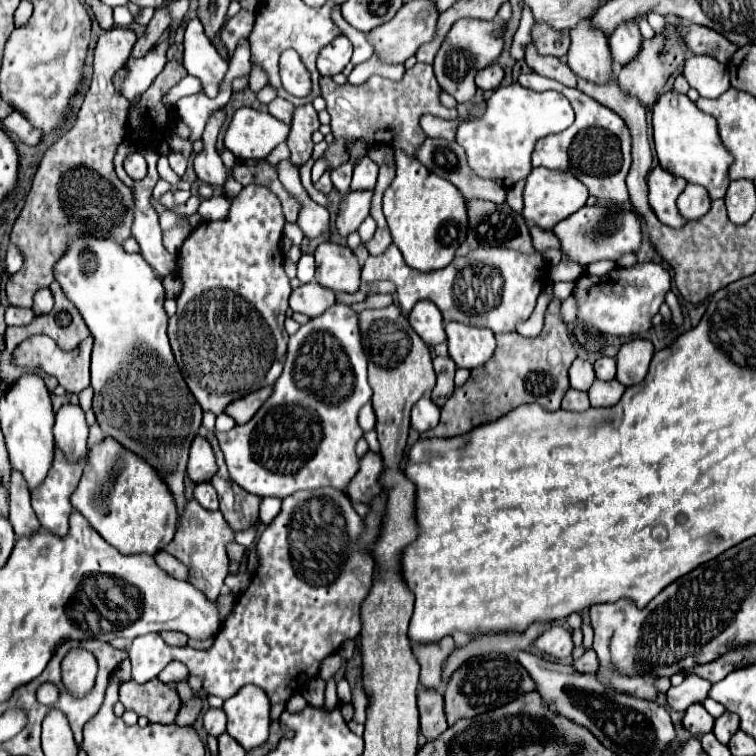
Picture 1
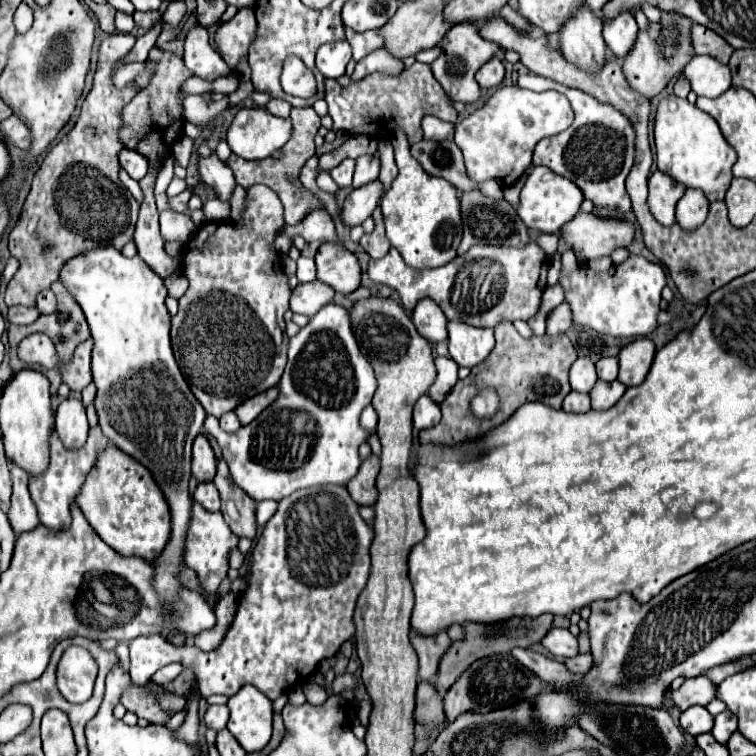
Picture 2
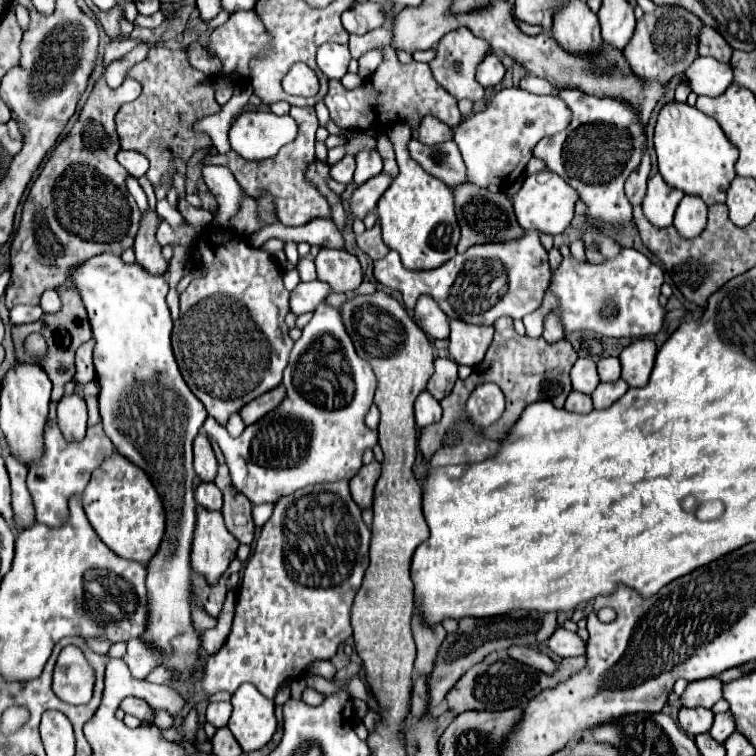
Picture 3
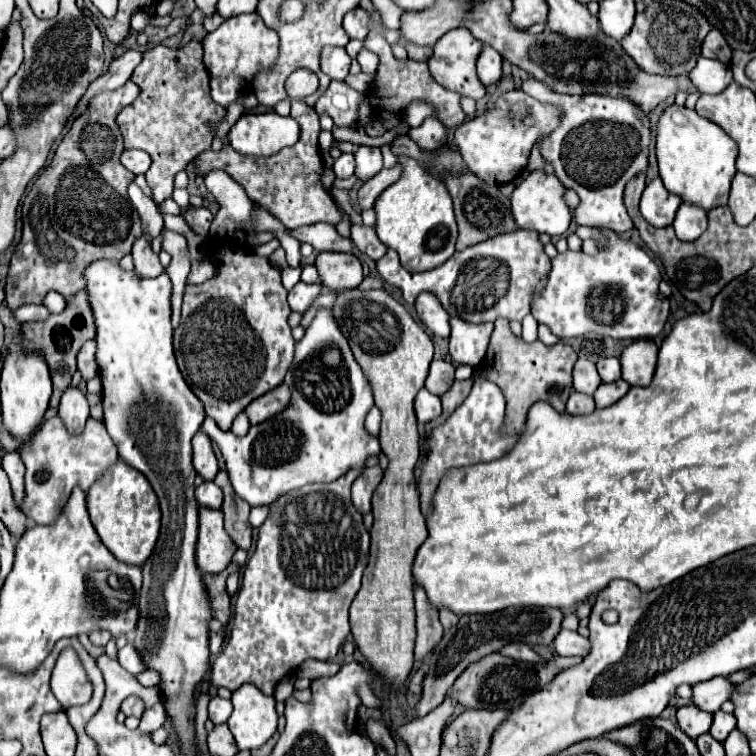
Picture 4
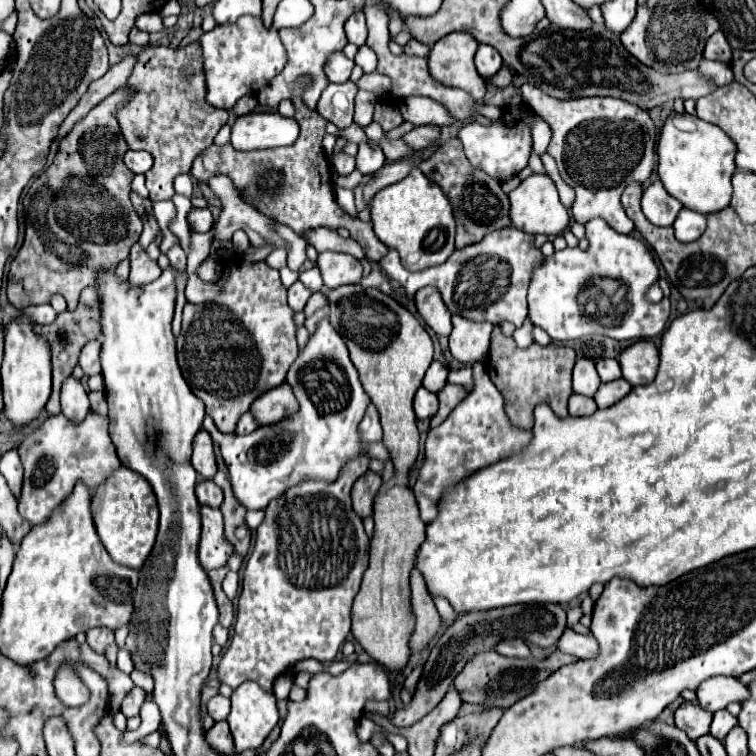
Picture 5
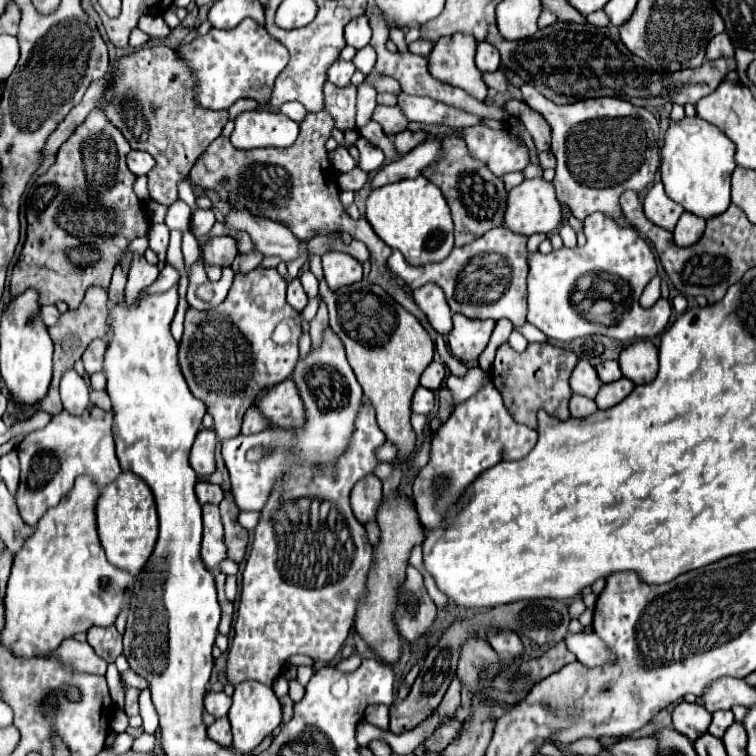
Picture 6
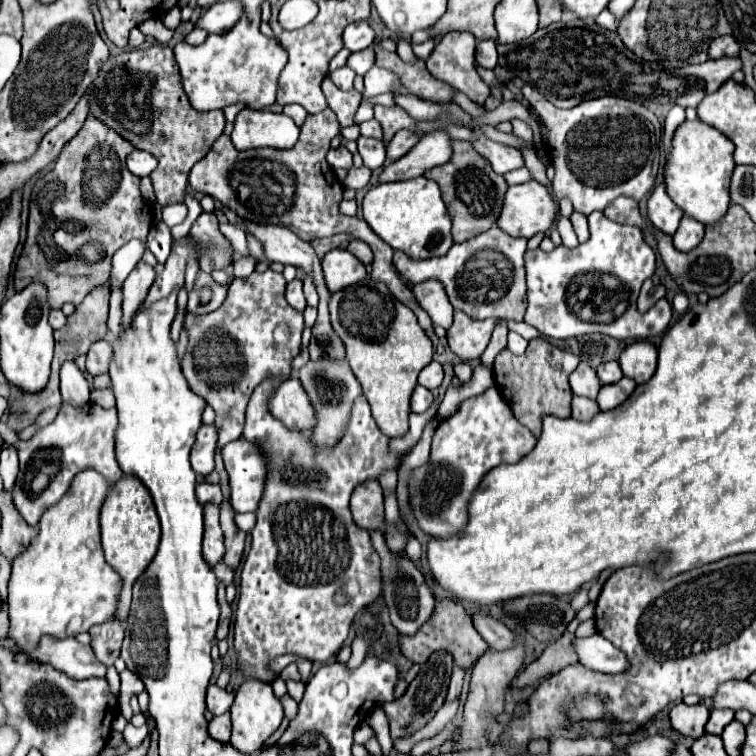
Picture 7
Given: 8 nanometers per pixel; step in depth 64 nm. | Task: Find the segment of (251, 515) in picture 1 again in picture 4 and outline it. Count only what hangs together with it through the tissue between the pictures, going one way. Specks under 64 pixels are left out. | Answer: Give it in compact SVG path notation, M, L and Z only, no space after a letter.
M220 470L220 472L216 474L214 482L216 482L216 484L222 488L222 492L224 492L222 512L224 512L226 532L228 532L230 538L238 544L238 548L250 550L250 546L252 546L252 524L248 522L250 506L234 494L226 470Z

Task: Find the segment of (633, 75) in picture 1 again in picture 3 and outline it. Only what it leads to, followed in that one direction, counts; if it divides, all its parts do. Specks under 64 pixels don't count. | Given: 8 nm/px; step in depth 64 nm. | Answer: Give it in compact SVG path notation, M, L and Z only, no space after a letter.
M664 6L656 8L656 14L646 14L638 20L636 32L624 48L624 58L628 58L632 74L640 80L658 80L662 84L668 84L676 74L684 74L698 56L698 30L702 26L692 12L678 6Z

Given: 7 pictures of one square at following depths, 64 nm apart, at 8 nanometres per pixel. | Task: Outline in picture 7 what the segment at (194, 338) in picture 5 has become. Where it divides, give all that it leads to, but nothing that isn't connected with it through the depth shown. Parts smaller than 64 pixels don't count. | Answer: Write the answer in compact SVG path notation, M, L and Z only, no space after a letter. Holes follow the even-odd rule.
M268 268L266 272L252 272L250 278L234 278L226 300L218 310L200 314L200 316L190 314L190 312L186 314L184 328L188 334L188 346L186 346L186 354L182 358L182 372L184 372L192 392L202 396L206 400L206 404L214 408L214 412L216 412L214 426L218 430L218 446L220 448L242 436L244 412L246 412L246 406L248 406L248 400L250 400L254 388L270 376L280 376L280 380L286 380L292 370L292 360L300 352L304 318L302 318L302 312L296 312L296 310L292 310L290 304L286 304L284 290L286 290L284 276ZM280 324L284 324L290 330L290 338L284 344L278 344L274 338L274 330Z

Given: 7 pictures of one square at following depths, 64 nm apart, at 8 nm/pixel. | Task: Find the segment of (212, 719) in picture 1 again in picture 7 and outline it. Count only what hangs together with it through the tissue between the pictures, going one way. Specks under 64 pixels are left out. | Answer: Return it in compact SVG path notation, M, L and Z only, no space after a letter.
M210 684L208 686L208 694L206 694L206 706L208 710L214 714L214 716L220 716L224 712L230 710L234 702L234 694L226 692L224 688L218 688L216 684Z

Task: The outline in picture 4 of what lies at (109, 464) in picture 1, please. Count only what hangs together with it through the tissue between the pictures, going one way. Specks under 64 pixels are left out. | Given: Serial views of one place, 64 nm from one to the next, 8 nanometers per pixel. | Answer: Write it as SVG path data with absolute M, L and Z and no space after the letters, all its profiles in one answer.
M118 460L92 484L92 488L88 488L86 508L100 540L118 560L136 566L142 566L148 560L160 534L162 514L158 498L142 472Z

